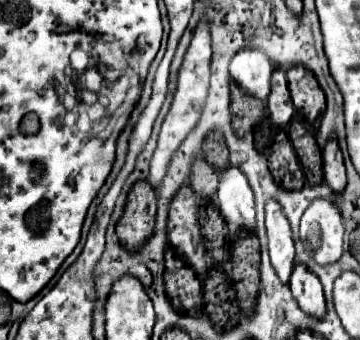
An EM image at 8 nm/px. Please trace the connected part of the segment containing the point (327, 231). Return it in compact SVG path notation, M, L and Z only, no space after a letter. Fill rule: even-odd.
M316 200L308 208L308 218L318 222L320 226L320 238L322 244L314 252L314 260L318 266L328 266L340 260L342 256L342 238L344 238L344 226L340 210L330 200Z

